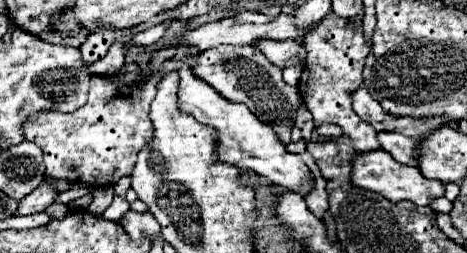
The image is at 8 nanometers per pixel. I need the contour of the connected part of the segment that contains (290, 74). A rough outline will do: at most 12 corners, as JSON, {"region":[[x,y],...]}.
{"region":[[302,63],[284,69],[284,81],[298,85],[304,69]]}

